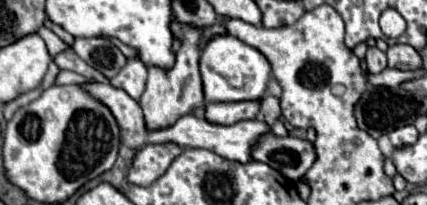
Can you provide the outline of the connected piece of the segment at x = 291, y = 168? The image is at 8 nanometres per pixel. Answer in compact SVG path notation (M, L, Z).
M265 133L257 145L253 145L253 159L267 163L283 177L297 181L315 161L313 143L297 137L277 137L273 133Z

